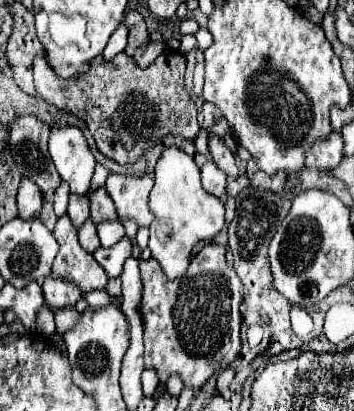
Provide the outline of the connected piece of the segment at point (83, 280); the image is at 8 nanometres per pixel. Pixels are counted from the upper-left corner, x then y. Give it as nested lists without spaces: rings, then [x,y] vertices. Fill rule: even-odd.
[[[61,216],[57,220],[53,236],[59,242],[59,252],[55,256],[51,276],[75,282],[83,294],[93,290],[105,290],[109,278],[95,262],[93,254],[81,248],[77,240],[77,230],[71,224],[69,216]]]

